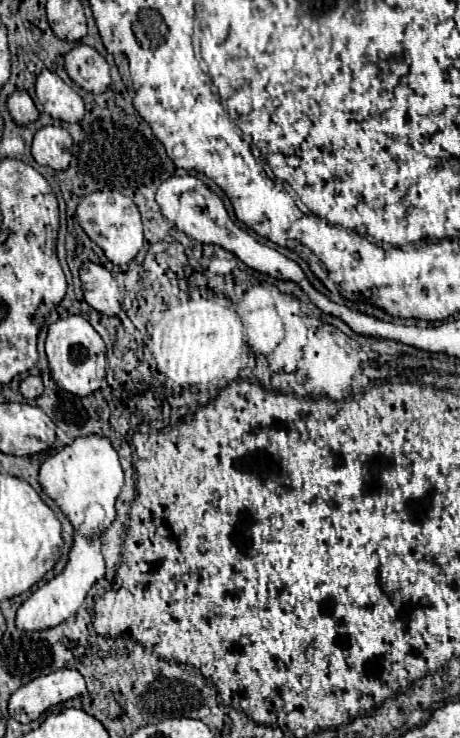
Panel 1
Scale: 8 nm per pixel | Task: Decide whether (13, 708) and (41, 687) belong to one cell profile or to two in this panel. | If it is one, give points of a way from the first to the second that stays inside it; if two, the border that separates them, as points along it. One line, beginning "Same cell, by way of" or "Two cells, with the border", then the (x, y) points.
Same cell, by way of (24, 692)

